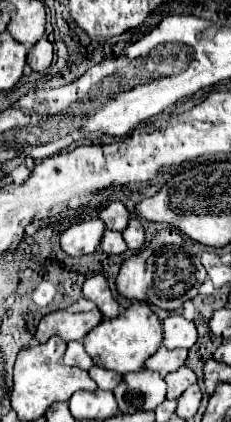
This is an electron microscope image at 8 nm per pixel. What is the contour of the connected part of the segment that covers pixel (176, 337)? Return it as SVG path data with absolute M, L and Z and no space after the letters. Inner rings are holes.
M171 314L169 318L163 320L163 334L165 334L163 344L169 350L175 350L175 348L189 350L197 340L195 324L191 320L185 320L179 314Z

